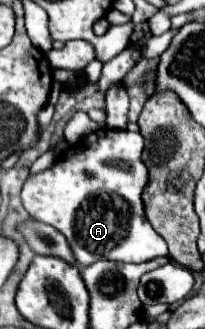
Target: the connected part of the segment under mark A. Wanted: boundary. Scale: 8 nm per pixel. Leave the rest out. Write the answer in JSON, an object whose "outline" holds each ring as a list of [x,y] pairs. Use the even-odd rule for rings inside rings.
{"outline":[[[99,129],[93,131],[85,137],[81,137],[75,145],[69,145],[55,163],[35,175],[29,175],[29,179],[23,185],[21,199],[23,207],[27,213],[41,223],[53,225],[59,233],[65,235],[69,241],[69,247],[73,249],[75,263],[81,267],[87,267],[99,259],[109,259],[109,261],[123,261],[123,263],[143,263],[159,255],[167,255],[167,245],[165,239],[161,239],[155,229],[149,225],[141,201],[141,193],[147,185],[147,167],[141,159],[143,151],[143,137],[139,133],[131,131],[115,131],[115,129]],[[111,159],[121,159],[131,165],[129,171],[115,169],[105,165]]]}

